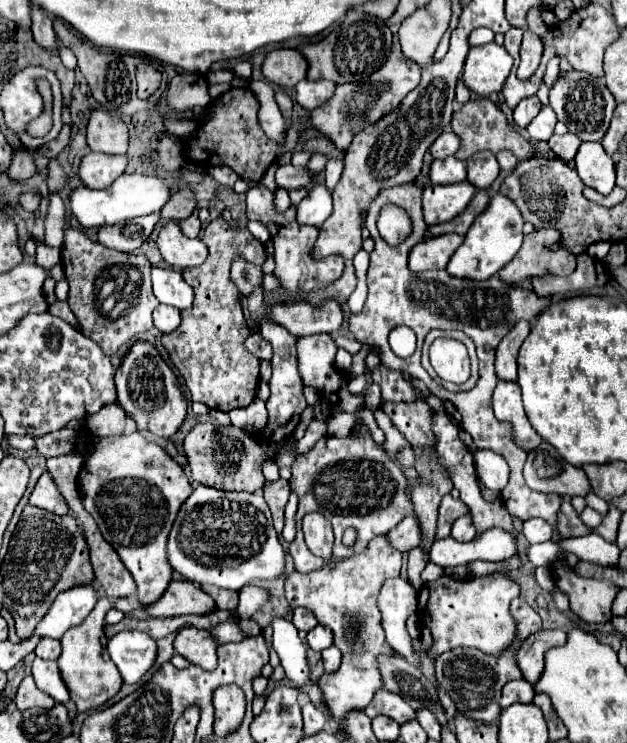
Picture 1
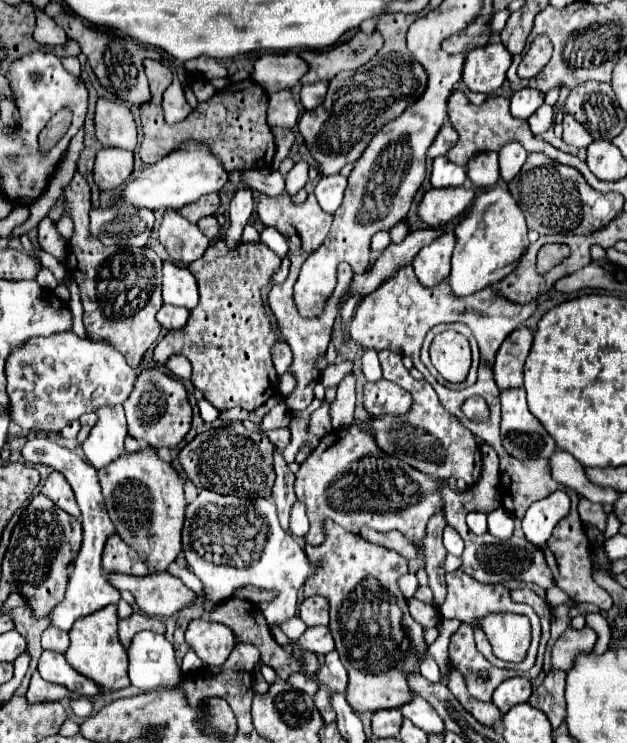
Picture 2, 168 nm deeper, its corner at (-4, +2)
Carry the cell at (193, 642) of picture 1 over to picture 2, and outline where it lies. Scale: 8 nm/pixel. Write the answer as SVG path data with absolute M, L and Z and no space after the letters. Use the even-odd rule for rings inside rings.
M197 618L189 622L185 640L189 648L207 664L207 666L223 666L227 660L229 652L235 646L235 636L233 632L213 620L207 618Z

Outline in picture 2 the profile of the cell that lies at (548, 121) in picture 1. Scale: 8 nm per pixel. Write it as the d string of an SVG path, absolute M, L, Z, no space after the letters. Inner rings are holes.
M547 104L539 106L539 110L535 110L527 122L529 122L529 128L533 134L547 132L553 126L553 108Z

